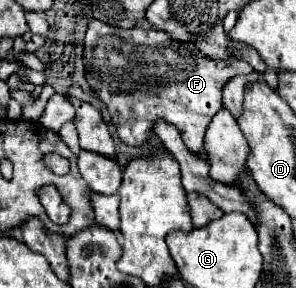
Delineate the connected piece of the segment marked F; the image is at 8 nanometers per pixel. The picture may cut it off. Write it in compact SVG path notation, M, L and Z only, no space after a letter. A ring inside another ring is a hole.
M90 19L84 41L86 81L108 107L118 135L128 145L148 139L154 119L166 119L180 127L186 147L204 155L204 133L212 117L222 109L222 87L228 79L254 69L244 61L214 61L188 45L174 41L156 29L118 29L98 19ZM150 49L160 49L160 69L150 59Z

